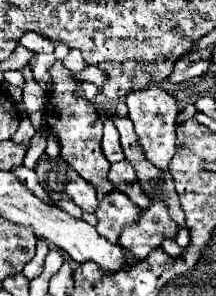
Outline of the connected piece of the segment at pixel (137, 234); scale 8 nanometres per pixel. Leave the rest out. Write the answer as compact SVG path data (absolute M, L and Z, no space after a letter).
M152 199L148 209L142 209L140 221L132 227L124 227L124 233L120 233L118 243L132 251L136 259L146 259L148 253L162 245L164 239L176 237L178 225L170 219L166 203Z

